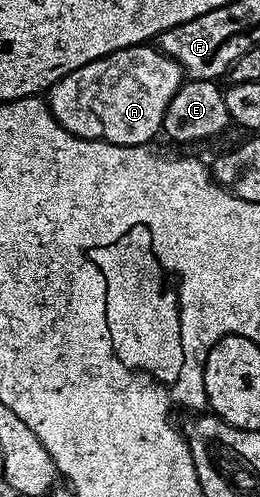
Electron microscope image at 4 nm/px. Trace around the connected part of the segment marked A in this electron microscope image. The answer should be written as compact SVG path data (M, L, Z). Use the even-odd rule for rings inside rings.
M141 45L127 47L121 51L110 53L101 59L82 65L82 69L74 69L74 73L66 73L46 92L46 102L53 117L60 122L62 129L74 133L83 139L101 139L107 143L117 143L123 147L143 147L151 144L152 138L161 134L166 109L178 93L186 76L183 69L170 56L161 53L159 46Z

